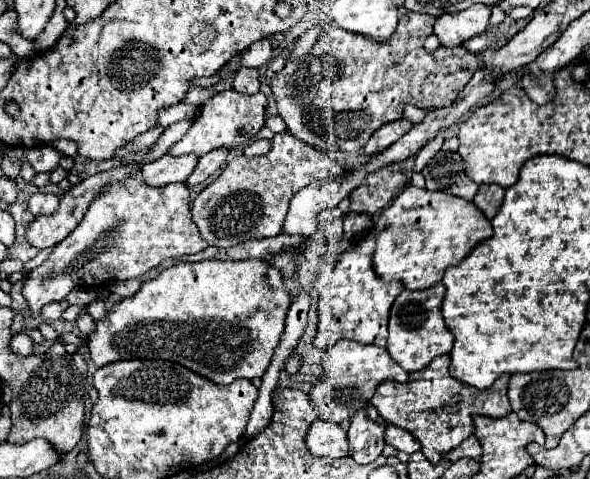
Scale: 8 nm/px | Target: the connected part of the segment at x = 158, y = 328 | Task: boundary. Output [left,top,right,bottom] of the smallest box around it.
[87,259,291,385]

